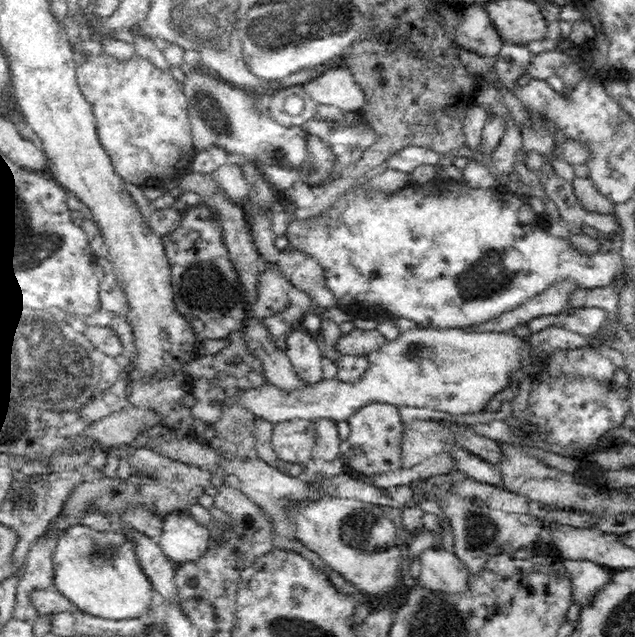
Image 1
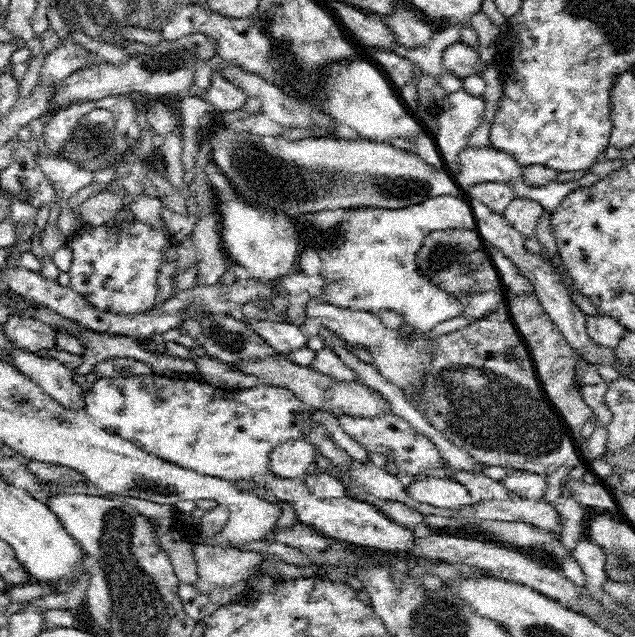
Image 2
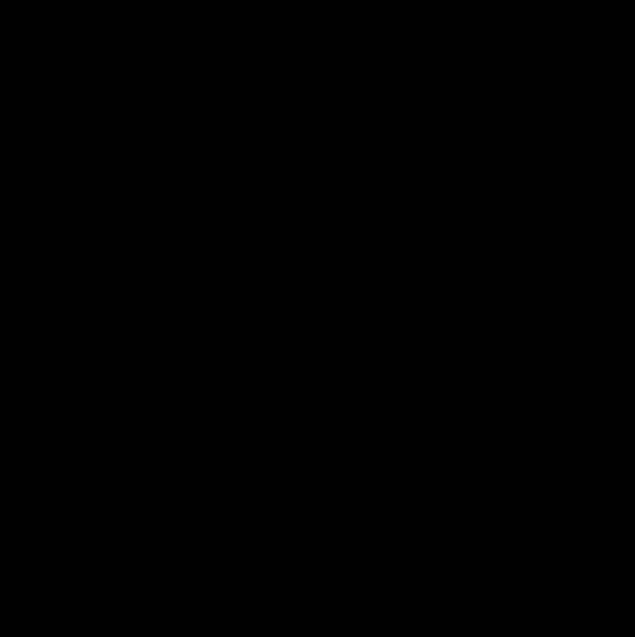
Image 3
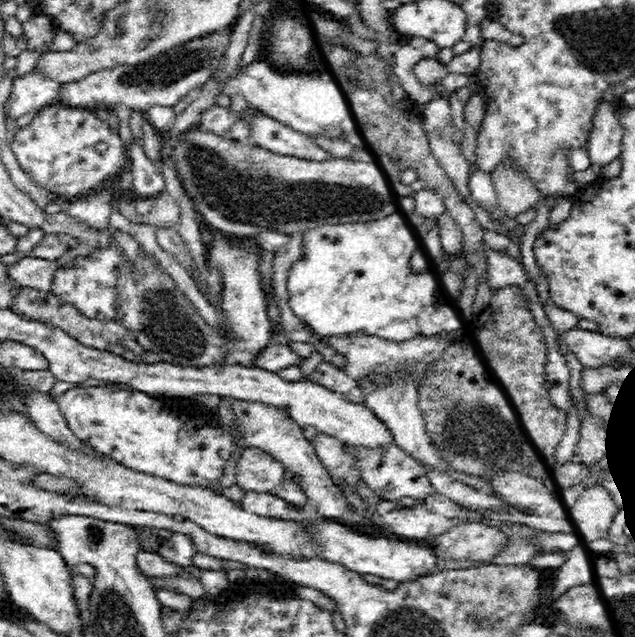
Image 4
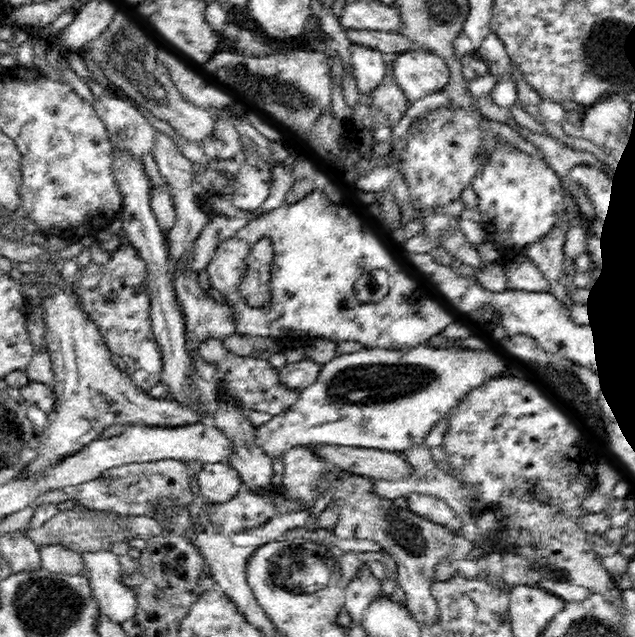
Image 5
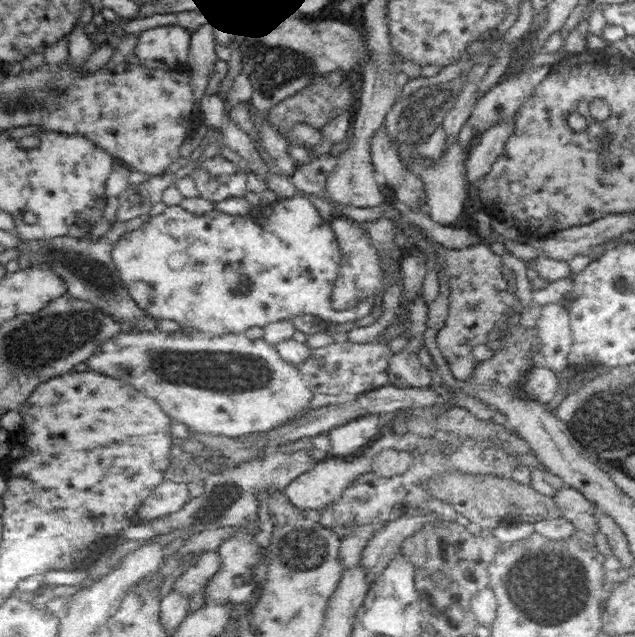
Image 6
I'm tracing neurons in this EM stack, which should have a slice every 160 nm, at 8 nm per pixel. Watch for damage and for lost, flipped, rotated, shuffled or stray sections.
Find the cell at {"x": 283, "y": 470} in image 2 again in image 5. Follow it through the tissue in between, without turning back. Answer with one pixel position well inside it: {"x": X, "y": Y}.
{"x": 219, "y": 482}

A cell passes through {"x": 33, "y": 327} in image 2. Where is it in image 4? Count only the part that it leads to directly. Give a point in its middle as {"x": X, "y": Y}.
{"x": 23, "y": 356}

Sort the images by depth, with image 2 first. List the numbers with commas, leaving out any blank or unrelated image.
2, 4, 1, 5, 6

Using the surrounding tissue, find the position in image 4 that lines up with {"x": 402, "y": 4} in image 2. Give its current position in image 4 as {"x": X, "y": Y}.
{"x": 380, "y": 16}

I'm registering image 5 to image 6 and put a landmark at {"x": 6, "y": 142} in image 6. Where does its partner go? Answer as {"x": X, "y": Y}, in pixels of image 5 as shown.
{"x": 588, "y": 170}

